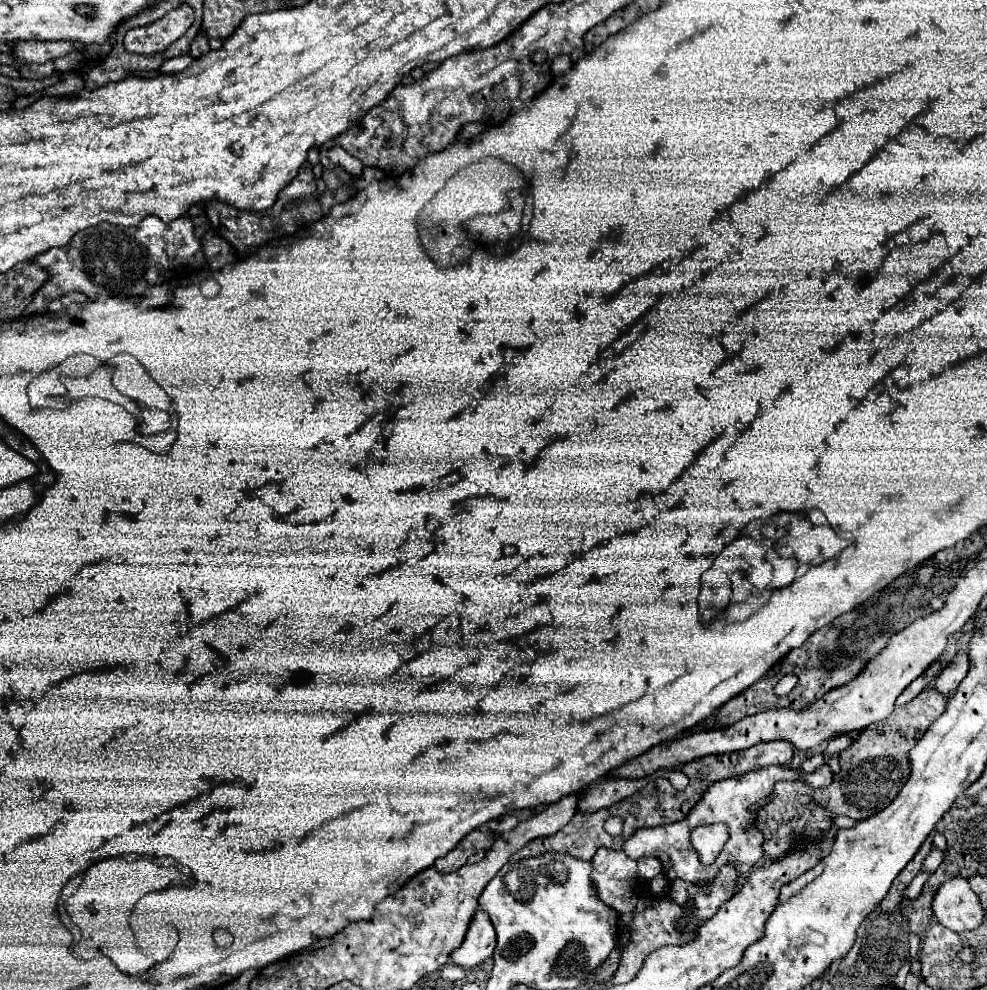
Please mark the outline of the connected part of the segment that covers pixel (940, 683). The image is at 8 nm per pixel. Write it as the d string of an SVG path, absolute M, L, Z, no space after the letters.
M958 652L952 662L938 674L938 678L934 680L934 688L940 690L940 694L950 696L956 692L956 688L960 686L960 682L966 678L966 672L970 668L968 662L968 654L966 652Z

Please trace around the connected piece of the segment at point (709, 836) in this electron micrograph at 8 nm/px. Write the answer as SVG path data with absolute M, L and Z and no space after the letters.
M724 824L698 826L696 830L692 830L692 836L690 836L692 848L698 852L700 862L704 866L708 866L716 860L722 846L726 844L726 840L728 840L728 828Z

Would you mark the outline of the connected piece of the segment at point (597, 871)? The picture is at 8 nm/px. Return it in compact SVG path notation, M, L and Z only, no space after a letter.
M600 848L592 858L592 886L598 898L618 914L632 912L638 902L636 862L622 850Z

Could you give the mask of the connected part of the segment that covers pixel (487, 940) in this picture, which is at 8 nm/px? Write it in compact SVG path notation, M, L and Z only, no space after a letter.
M478 910L470 920L466 938L458 950L452 952L450 960L458 966L472 968L484 960L488 960L496 946L496 934L490 924L490 918L484 910Z

